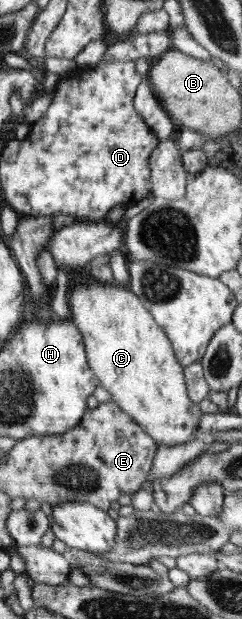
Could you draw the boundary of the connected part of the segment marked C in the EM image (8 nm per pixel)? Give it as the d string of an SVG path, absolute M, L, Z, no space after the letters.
M85 276L85 282L83 284L77 284L73 290L71 290L71 300L69 301L70 306L70 319L74 322L83 337L85 345L86 358L91 368L91 371L98 378L98 384L103 386L105 390L111 393L112 401L123 411L126 412L153 440L157 443L166 444L167 446L175 446L177 444L187 444L191 442L199 433L199 421L202 417L199 403L193 402L189 398L185 377L184 368L179 365L172 348L171 341L168 336L161 330L161 327L156 323L154 316L147 310L139 297L135 295L127 287L112 286L110 283L101 283L95 281L91 276Z

